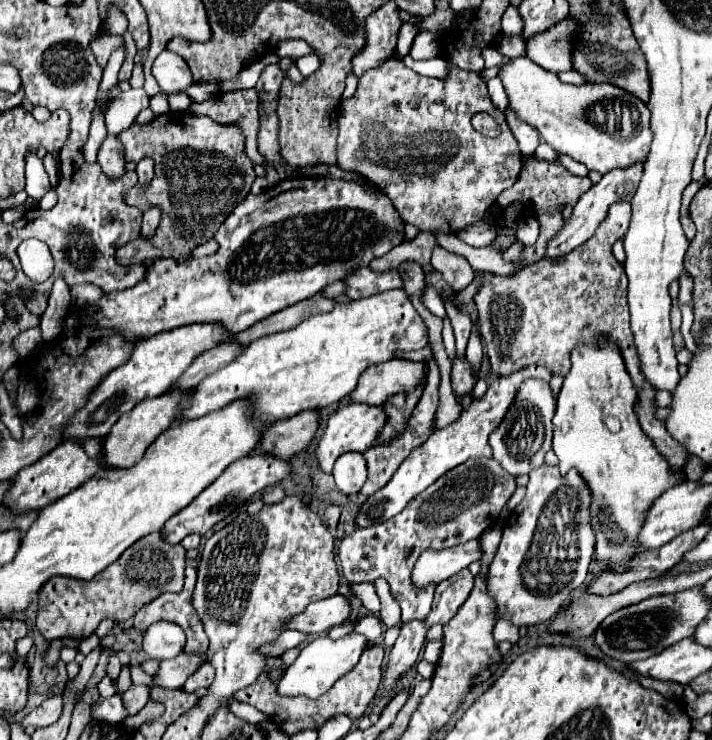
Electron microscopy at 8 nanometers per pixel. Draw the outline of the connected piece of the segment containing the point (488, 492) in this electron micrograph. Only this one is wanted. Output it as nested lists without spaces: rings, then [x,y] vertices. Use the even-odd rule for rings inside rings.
[[[470,458],[442,474],[394,518],[372,528],[354,530],[346,536],[338,546],[342,576],[350,584],[384,578],[402,608],[402,622],[426,620],[436,586],[430,584],[426,588],[418,588],[412,584],[412,568],[418,556],[428,548],[444,550],[472,538],[480,538],[484,530],[494,526],[494,522],[484,520],[496,520],[514,490],[514,478],[494,458]]]

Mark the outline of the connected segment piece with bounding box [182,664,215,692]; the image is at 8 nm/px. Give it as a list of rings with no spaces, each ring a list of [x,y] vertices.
[[[204,664],[192,678],[188,678],[188,682],[182,686],[186,692],[196,692],[197,689],[208,687],[212,684],[215,677],[215,669],[212,664]]]

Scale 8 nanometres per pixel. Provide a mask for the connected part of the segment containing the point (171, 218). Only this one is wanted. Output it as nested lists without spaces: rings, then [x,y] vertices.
[[[168,112],[148,124],[134,122],[118,138],[124,144],[126,162],[152,158],[156,164],[154,178],[146,188],[134,186],[130,192],[124,192],[126,204],[142,212],[152,206],[162,210],[160,246],[144,238],[132,240],[116,250],[116,262],[120,266],[158,258],[188,262],[196,246],[214,238],[220,224],[248,196],[256,180],[254,164],[244,152],[244,134],[238,126],[222,126],[210,118],[192,118],[188,112]]]

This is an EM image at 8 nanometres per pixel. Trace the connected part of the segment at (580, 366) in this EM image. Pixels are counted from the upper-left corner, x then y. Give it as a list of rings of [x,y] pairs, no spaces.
[[[602,336],[596,344],[574,346],[570,372],[558,394],[552,450],[560,460],[560,472],[566,474],[570,468],[578,468],[594,494],[590,516],[602,566],[608,566],[608,562],[618,566],[636,554],[636,534],[640,532],[640,522],[644,522],[644,510],[664,490],[686,480],[686,476],[672,478],[668,462],[640,434],[634,402],[636,388],[626,372],[620,348],[612,340]]]

